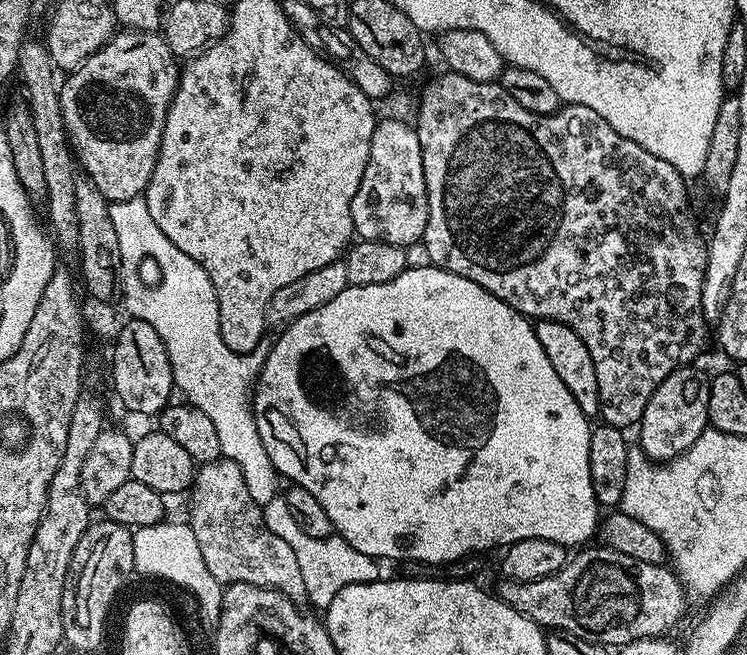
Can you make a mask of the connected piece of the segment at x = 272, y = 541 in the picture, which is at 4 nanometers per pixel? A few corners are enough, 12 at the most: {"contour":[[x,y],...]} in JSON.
{"contour":[[237,463],[199,465],[190,525],[220,585],[297,602],[298,557]]}

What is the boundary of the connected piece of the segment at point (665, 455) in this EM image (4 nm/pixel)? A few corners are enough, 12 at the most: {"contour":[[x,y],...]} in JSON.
{"contour":[[681,366],[650,394],[638,446],[680,456],[709,427],[710,380]]}

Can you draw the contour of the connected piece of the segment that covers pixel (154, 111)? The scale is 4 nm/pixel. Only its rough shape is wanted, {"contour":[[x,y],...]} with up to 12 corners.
{"contour":[[120,30],[59,85],[68,142],[110,202],[160,156],[177,57]]}

